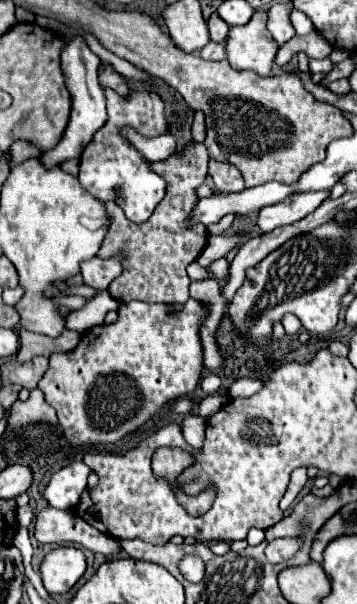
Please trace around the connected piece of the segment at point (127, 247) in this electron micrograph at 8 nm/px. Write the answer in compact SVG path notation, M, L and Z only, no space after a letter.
M189 141L181 153L173 153L165 161L153 163L155 171L167 171L167 193L145 223L131 223L123 215L121 207L115 203L105 203L109 229L97 255L109 257L117 251L127 255L125 271L109 285L109 293L121 303L139 299L145 303L183 305L189 299L189 275L185 267L201 255L207 243L205 225L191 221L193 207L199 201L197 187L207 179L207 163L209 155L205 145L195 141Z

